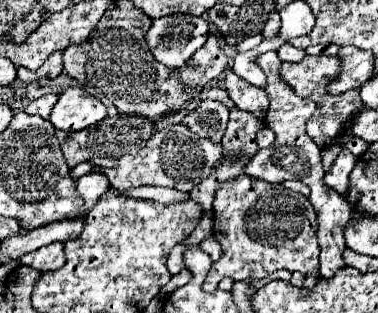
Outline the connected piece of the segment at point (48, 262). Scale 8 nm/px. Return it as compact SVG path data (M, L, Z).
M51 243L45 245L25 257L21 257L21 265L31 265L33 269L45 273L45 271L55 271L65 265L65 255L63 255L63 243Z

